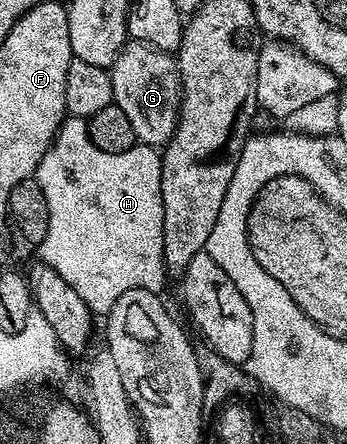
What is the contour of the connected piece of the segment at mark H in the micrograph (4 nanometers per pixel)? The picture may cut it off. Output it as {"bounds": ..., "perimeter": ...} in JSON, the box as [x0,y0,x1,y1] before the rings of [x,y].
{"bounds":[37,117,168,316],"perimeter":[[[67,117],[63,121],[54,143],[48,148],[46,155],[38,165],[37,180],[40,188],[44,188],[44,200],[48,200],[48,236],[44,236],[40,247],[41,261],[55,270],[77,294],[86,301],[91,314],[105,316],[109,314],[112,304],[124,296],[132,288],[144,288],[155,292],[162,292],[168,282],[168,275],[164,258],[164,202],[161,199],[161,153],[153,146],[136,144],[128,148],[128,152],[104,152],[96,148],[90,139],[90,127],[85,118]]]}

